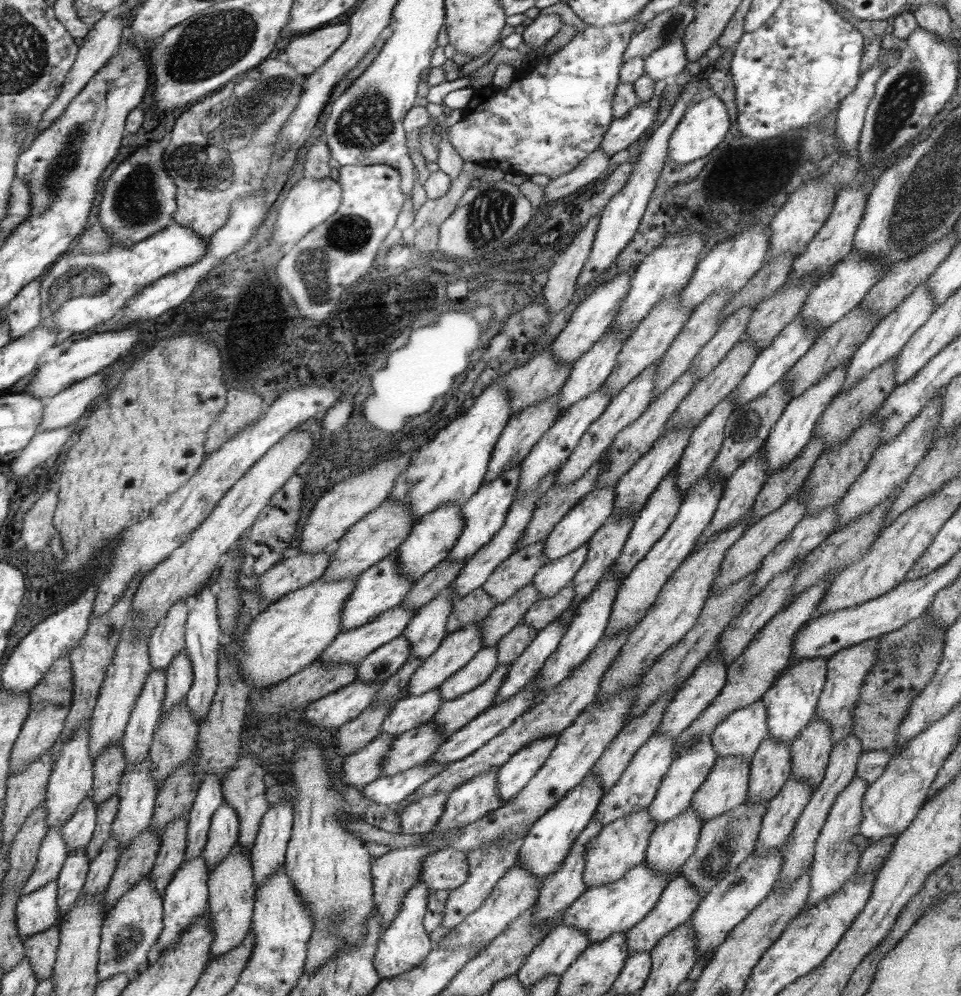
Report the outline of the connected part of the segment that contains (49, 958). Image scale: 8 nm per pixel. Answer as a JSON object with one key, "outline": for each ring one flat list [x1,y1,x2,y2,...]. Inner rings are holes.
{"outline":[[58,925,42,930,23,941,25,956,33,965,37,979,51,978,53,968,57,964,57,948,60,946,61,930]]}

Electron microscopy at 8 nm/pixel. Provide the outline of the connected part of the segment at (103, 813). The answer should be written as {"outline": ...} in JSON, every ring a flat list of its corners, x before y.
{"outline":[[117,794,97,806,97,828,93,839,86,846,85,851,89,860,94,860,100,854,102,845,111,837,112,823,118,814,119,798]]}

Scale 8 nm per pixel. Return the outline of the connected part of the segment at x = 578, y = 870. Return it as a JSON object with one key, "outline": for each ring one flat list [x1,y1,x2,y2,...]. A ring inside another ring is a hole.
{"outline":[[595,816,593,819,586,825,586,828,578,835,576,842,572,845,571,851,568,853,568,856,564,859,562,866,549,874,545,880,540,884,540,895,538,895,537,903,535,904,535,913,534,919,536,921,548,921,550,927,556,927,558,919,560,919,560,913,568,908,584,891,586,884,583,881,583,870,584,870,584,847,586,843,593,839,604,824,601,824]]}

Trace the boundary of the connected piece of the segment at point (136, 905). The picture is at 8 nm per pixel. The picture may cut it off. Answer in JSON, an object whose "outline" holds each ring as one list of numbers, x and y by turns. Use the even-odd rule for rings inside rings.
{"outline":[[147,874,146,878,135,883,134,888,126,891,126,894,109,910,105,917,105,924,101,928,100,962,97,964,98,980,106,980,116,975,132,974,136,970,142,970,148,964,148,950,156,942,158,934,162,930,162,894,159,894,151,883]]}

